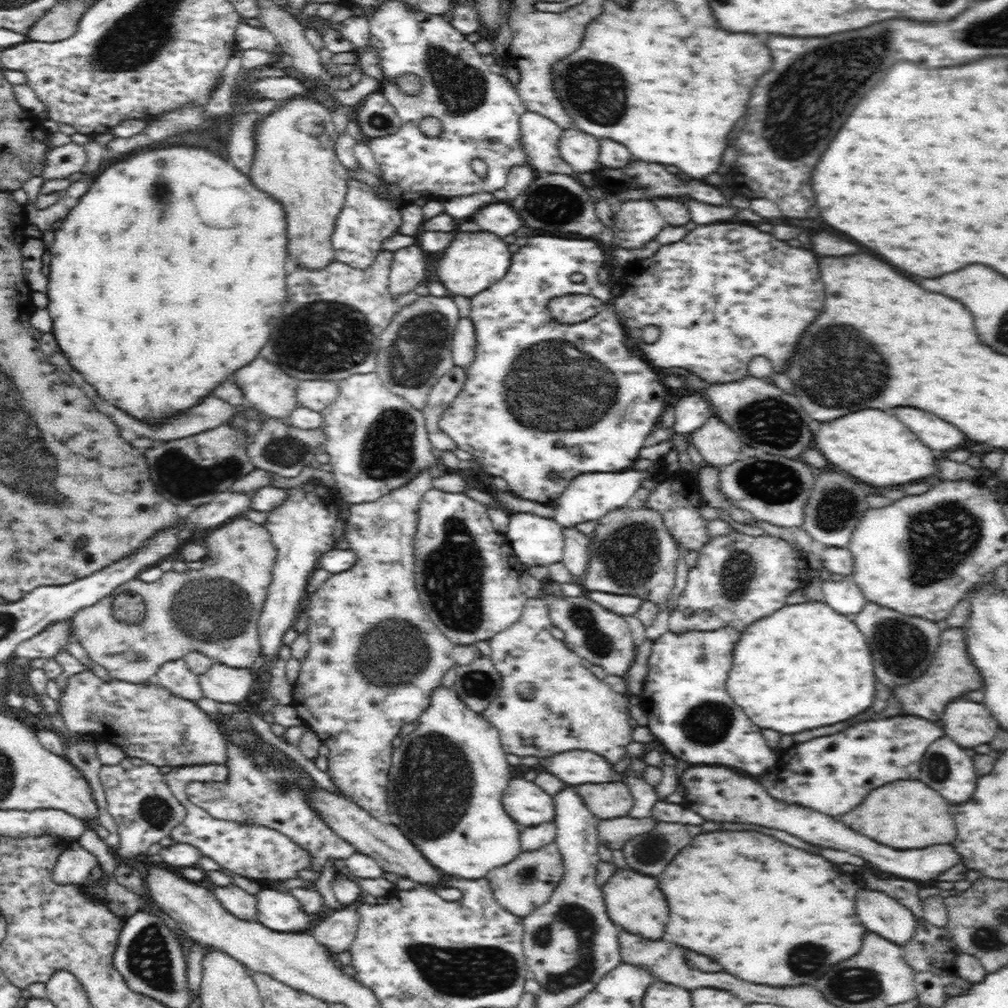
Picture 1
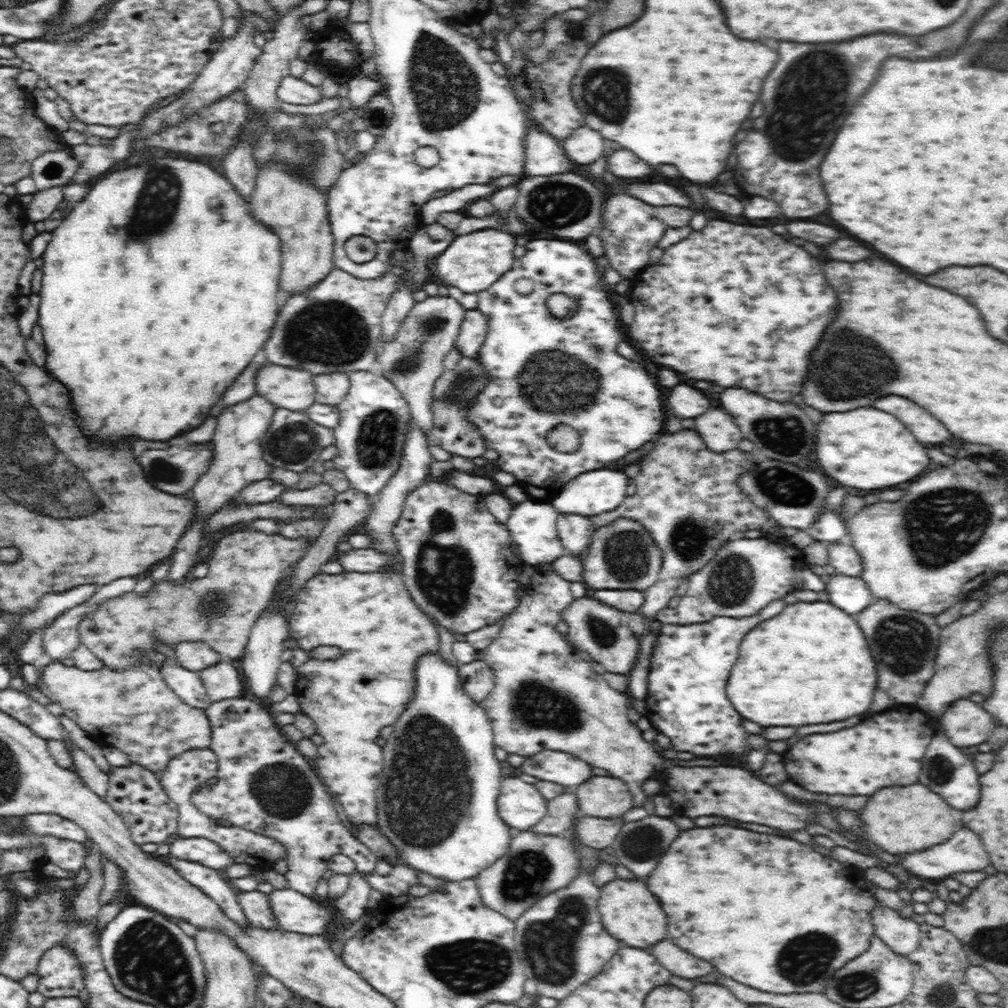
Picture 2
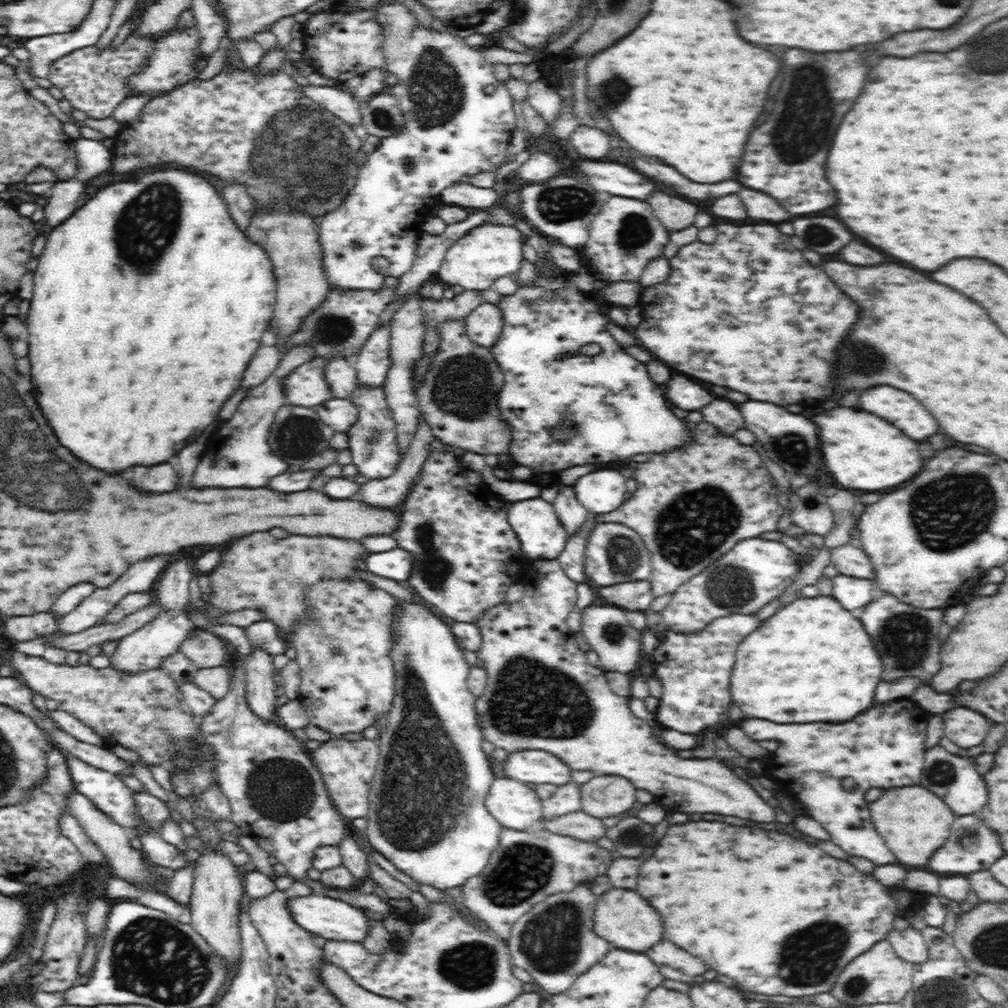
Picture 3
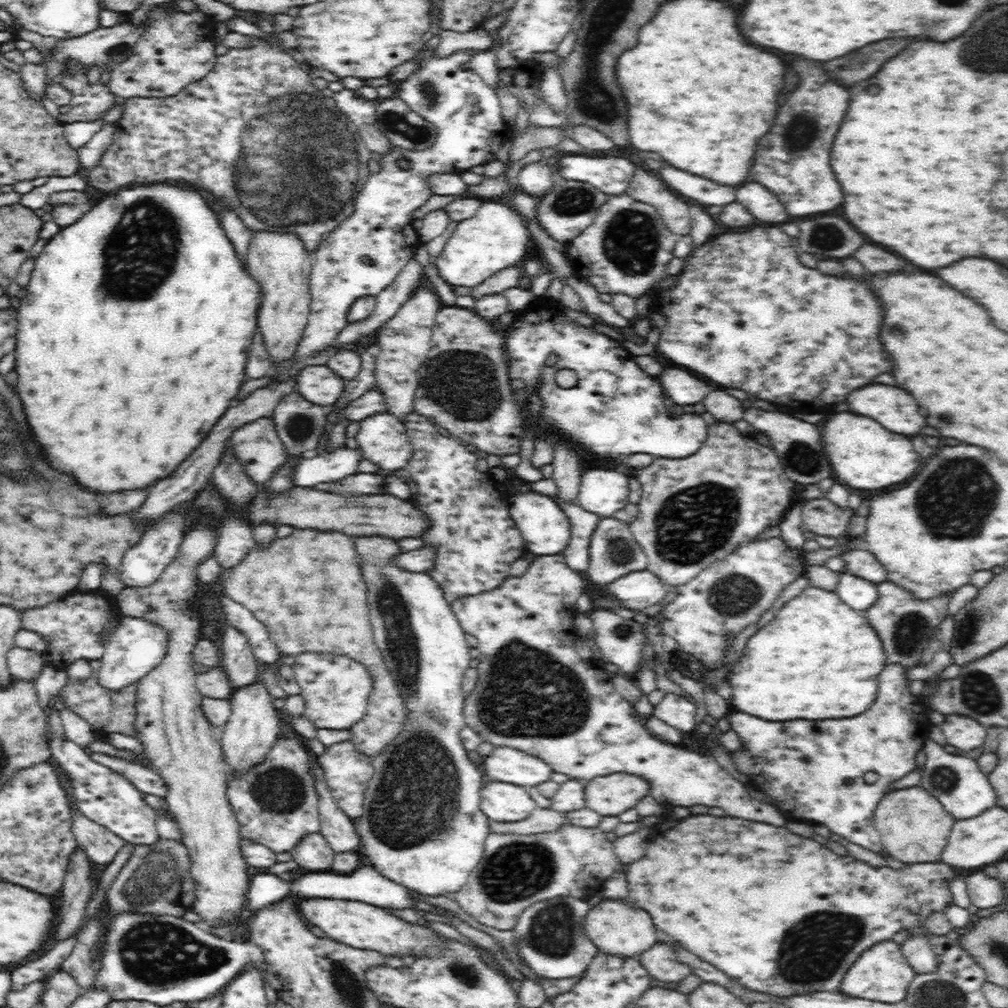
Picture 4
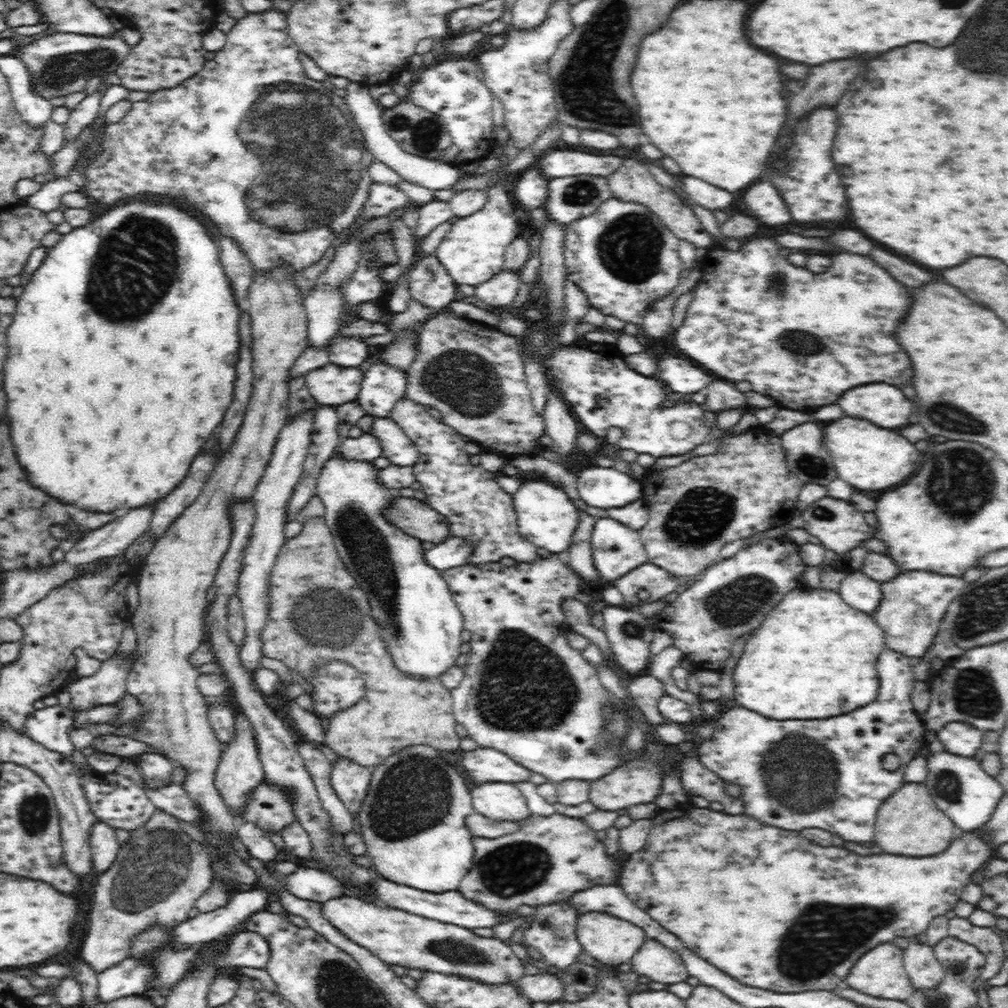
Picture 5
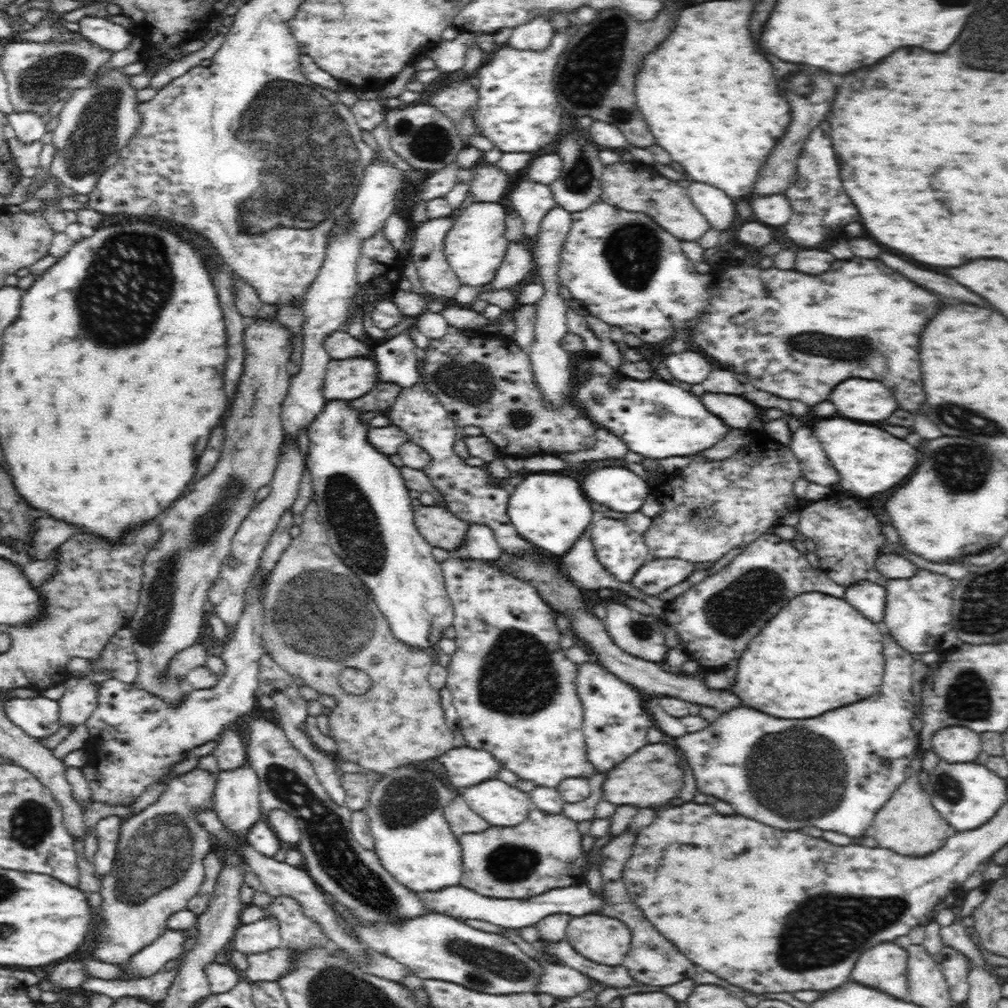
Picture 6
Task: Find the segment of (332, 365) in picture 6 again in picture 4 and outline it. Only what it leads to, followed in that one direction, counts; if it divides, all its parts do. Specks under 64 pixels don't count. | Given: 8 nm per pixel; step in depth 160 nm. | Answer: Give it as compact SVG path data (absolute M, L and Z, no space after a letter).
M311 365L302 368L295 376L293 392L304 400L325 408L333 405L342 391L345 381L328 367L328 365Z

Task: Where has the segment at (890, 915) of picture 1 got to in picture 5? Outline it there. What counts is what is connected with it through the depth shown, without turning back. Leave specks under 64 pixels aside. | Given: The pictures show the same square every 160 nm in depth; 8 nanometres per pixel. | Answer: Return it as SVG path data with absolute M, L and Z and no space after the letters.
M910 943L903 950L903 965L916 991L937 988L944 978L944 969L928 944Z

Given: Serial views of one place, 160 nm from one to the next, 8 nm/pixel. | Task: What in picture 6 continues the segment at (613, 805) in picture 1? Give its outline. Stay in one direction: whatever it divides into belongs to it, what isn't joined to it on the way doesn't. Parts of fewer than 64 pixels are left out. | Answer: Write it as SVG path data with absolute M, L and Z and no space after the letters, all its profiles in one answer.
M668 740L648 743L636 751L622 764L618 764L612 772L607 773L606 782L602 786L603 799L615 806L623 804L636 805L639 808L664 808L668 802L678 796L684 786L684 772L680 768L680 758L675 746Z

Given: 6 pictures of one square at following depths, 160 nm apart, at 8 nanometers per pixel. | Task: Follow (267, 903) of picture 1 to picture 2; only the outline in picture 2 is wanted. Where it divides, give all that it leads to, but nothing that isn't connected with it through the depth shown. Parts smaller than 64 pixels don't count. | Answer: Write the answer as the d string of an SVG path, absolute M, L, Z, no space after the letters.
M290 888L274 889L268 894L268 904L274 923L282 931L325 935L336 918L334 909Z

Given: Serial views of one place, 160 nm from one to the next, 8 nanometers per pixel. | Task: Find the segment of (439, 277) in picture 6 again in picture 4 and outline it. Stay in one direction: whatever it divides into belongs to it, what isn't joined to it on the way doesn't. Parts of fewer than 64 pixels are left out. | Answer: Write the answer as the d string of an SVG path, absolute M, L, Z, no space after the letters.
M424 278L414 289L413 295L376 332L375 342L381 348L376 358L376 390L388 406L386 411L398 417L400 422L406 422L408 414L415 410L412 404L420 390L417 374L420 365L428 356L432 340L431 328L435 325L436 315L442 306L444 305L440 302L440 297Z

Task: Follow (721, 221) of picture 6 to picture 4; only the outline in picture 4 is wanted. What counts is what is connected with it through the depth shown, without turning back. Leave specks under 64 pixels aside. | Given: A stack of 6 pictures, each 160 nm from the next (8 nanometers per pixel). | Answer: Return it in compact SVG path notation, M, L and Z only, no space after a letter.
M662 168L660 170L660 178L678 194L696 200L700 204L708 204L708 206L724 206L736 200L736 188L734 186L722 186L716 184L712 180L688 174L684 170L678 168Z

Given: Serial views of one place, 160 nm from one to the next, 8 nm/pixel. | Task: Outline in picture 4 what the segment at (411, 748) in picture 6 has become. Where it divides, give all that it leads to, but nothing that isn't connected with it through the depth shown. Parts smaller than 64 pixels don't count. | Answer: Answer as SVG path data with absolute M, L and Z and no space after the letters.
M294 528L291 535L274 538L272 542L268 542L266 548L255 544L245 554L245 558L232 567L234 570L228 572L228 576L222 580L223 595L244 605L254 614L256 620L266 625L268 634L282 656L297 657L304 651L319 651L344 654L350 658L364 658L364 662L369 662L368 669L374 675L374 690L363 720L350 729L352 737L349 742L356 750L372 758L380 754L380 750L384 750L384 746L388 746L388 742L396 738L396 730L400 730L400 726L406 722L405 708L400 689L396 688L394 678L374 642L367 603L367 584L364 583L359 553L352 537L344 533Z

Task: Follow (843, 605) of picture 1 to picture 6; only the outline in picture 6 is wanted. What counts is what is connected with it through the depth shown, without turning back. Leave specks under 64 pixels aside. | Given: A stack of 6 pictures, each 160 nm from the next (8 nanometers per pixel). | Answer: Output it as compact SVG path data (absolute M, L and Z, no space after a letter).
M861 581L846 585L843 598L850 603L860 614L868 616L872 622L882 625L884 620L886 589L881 584L870 581Z

